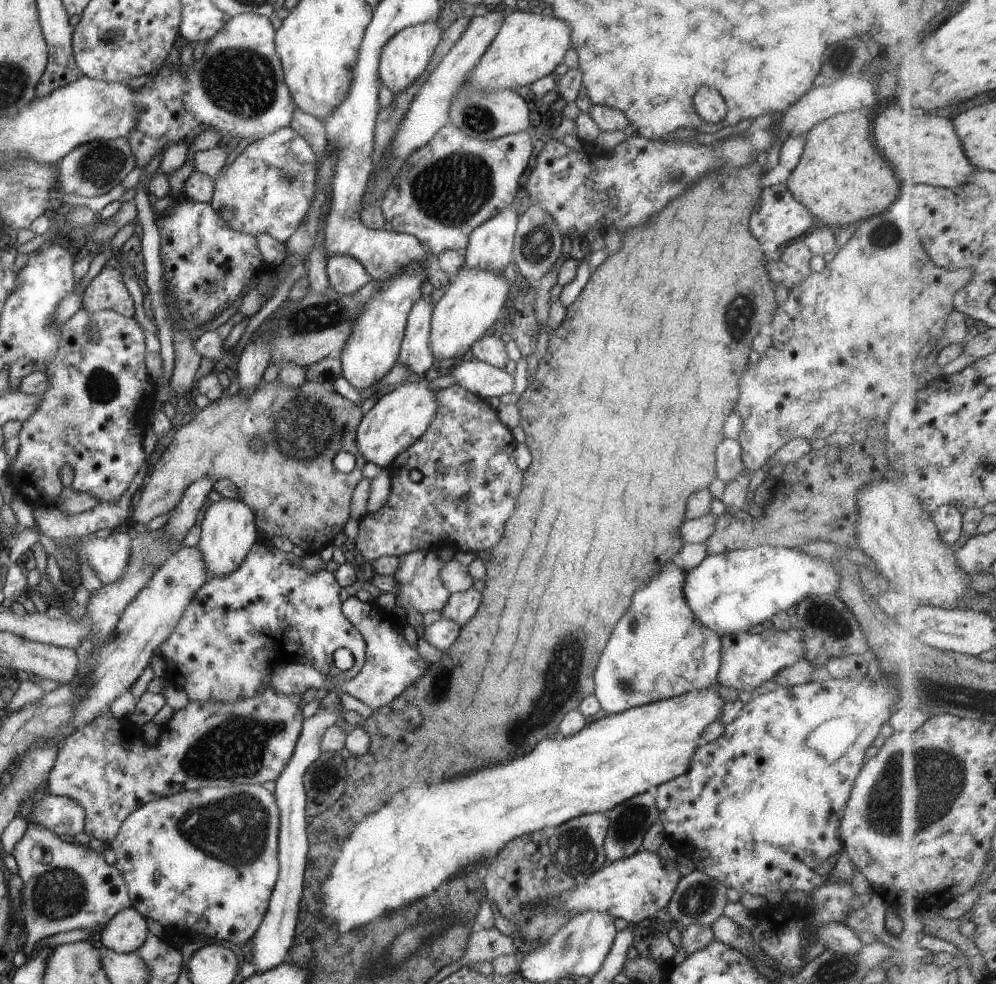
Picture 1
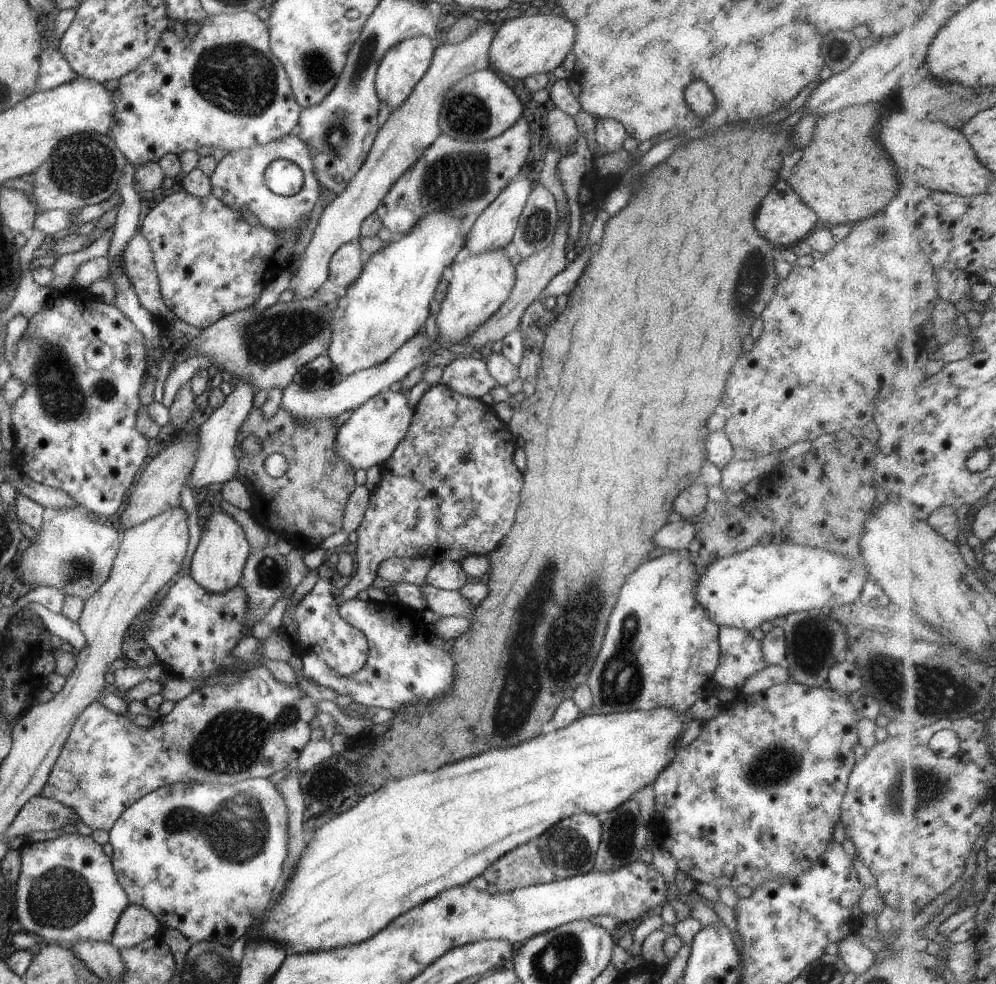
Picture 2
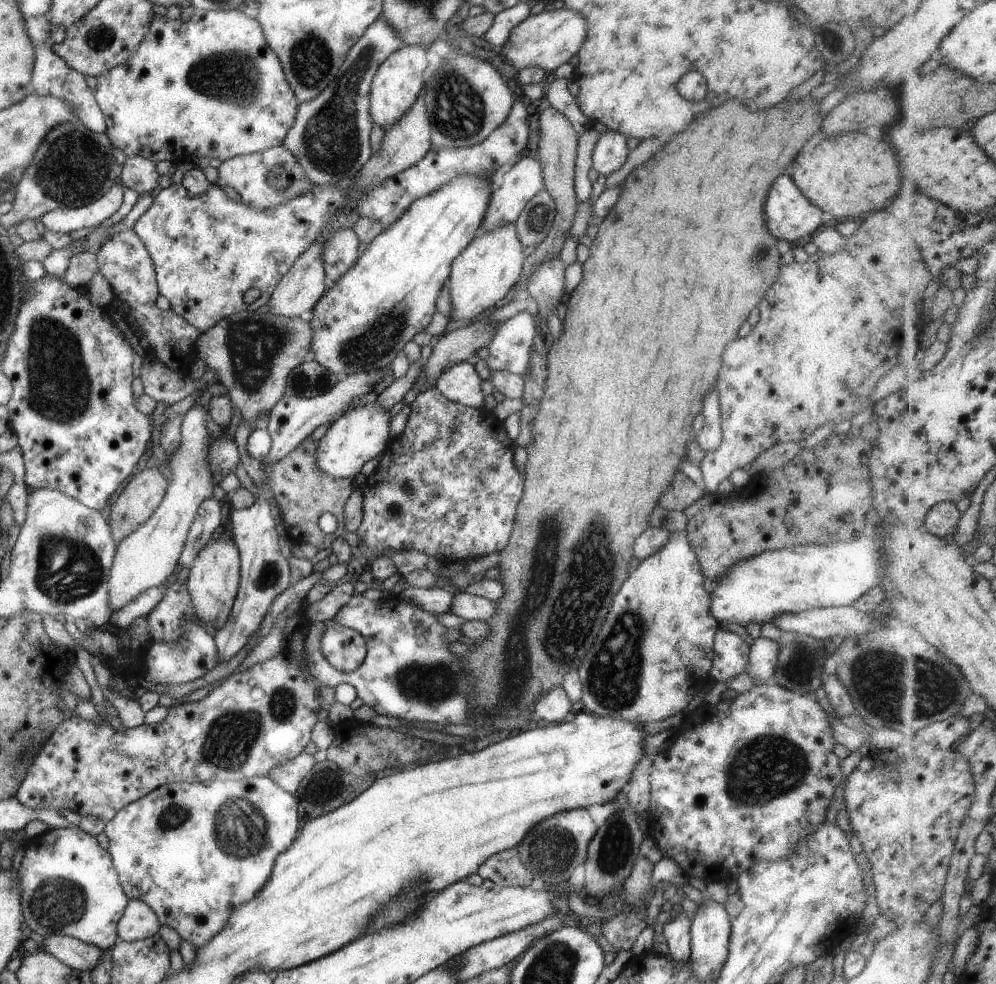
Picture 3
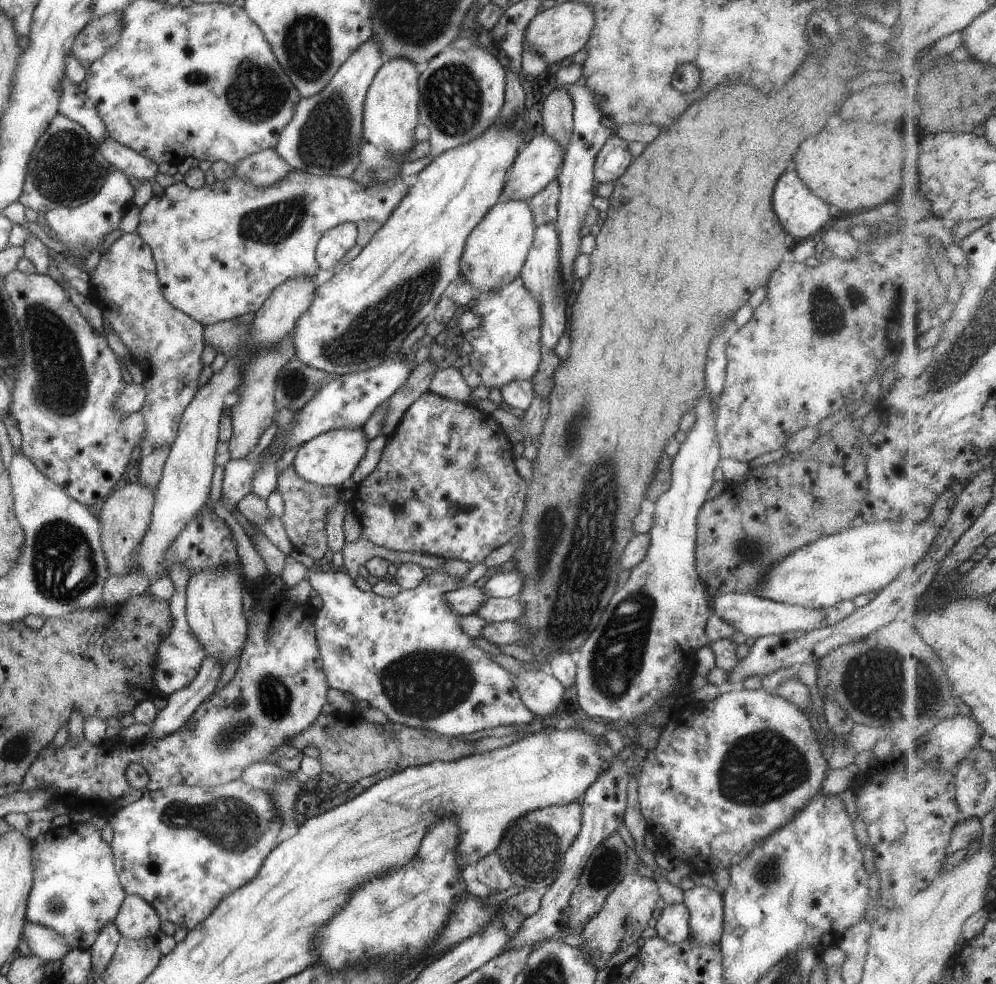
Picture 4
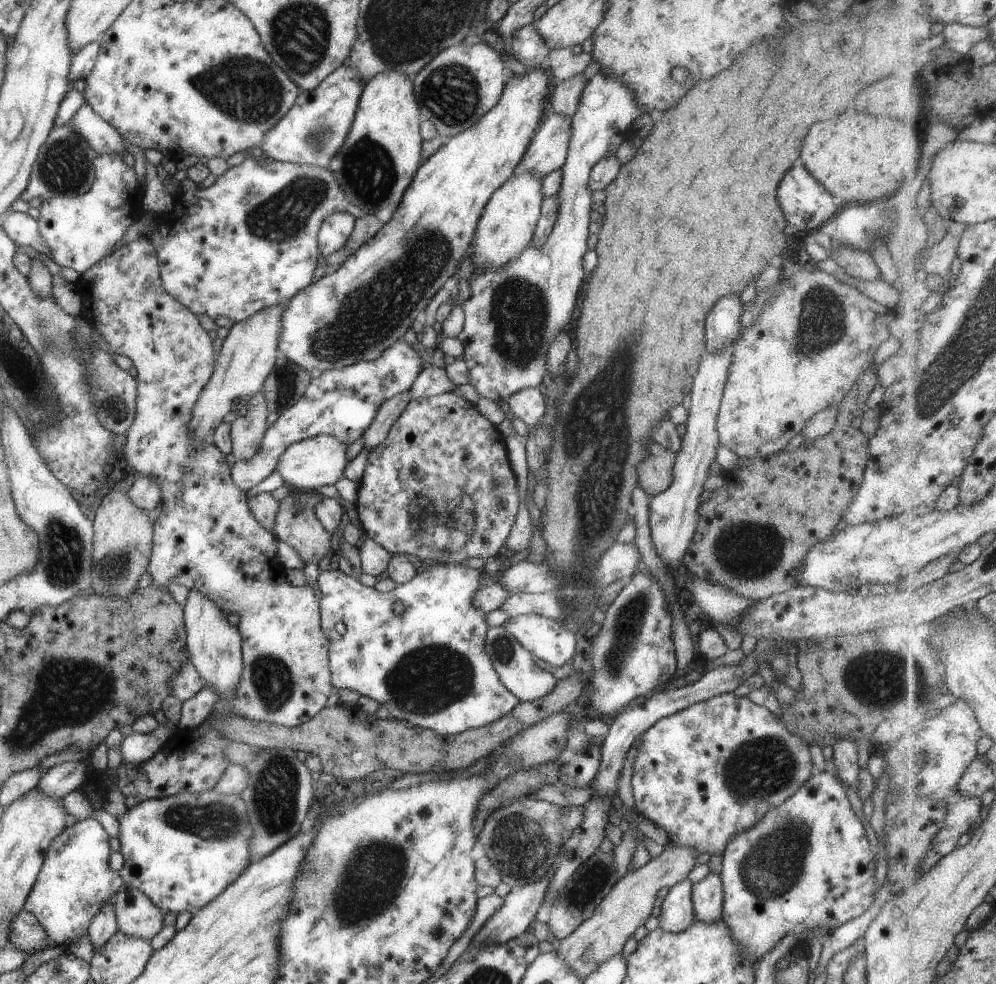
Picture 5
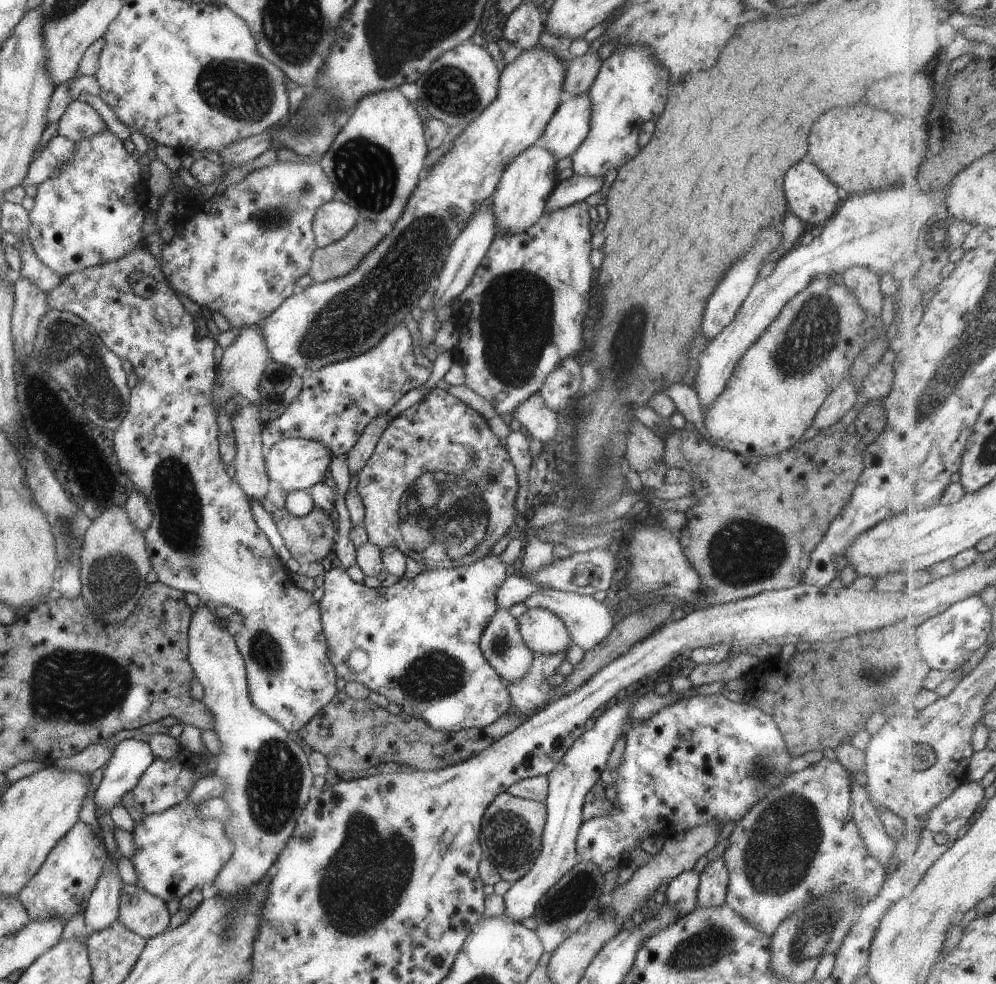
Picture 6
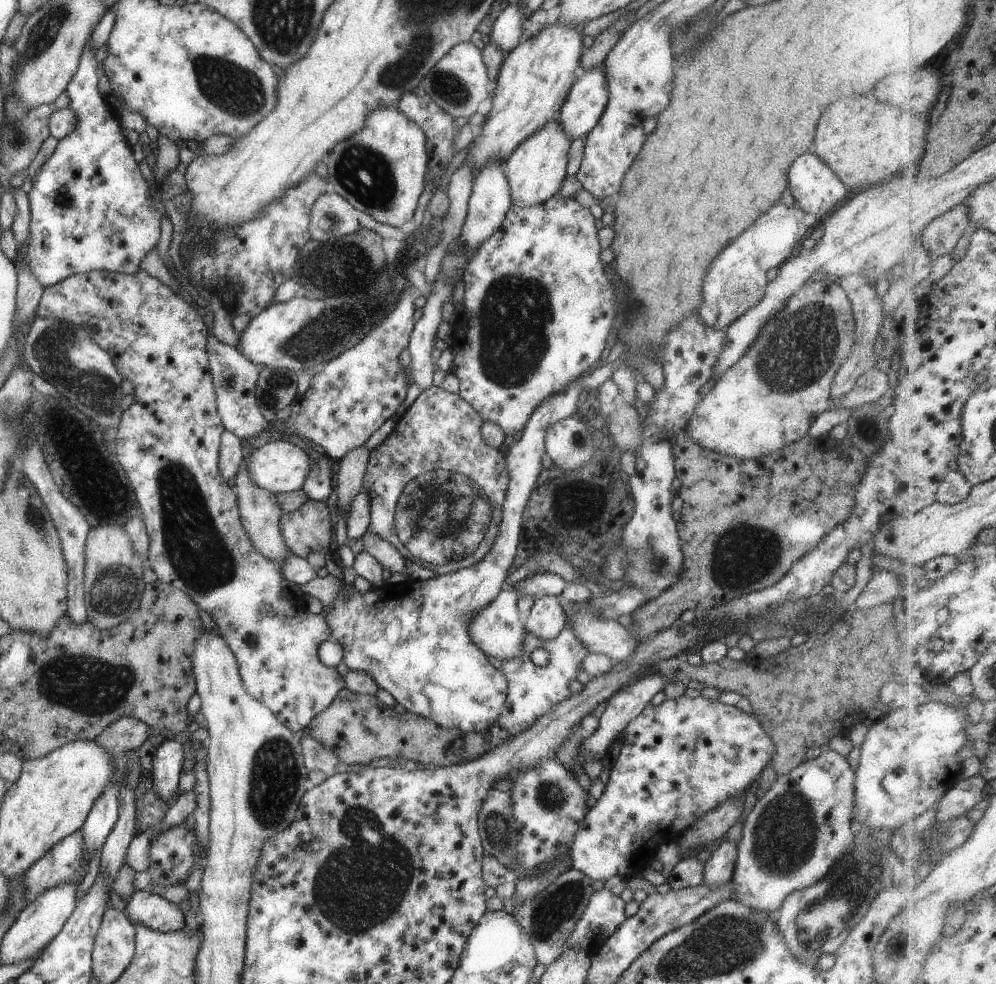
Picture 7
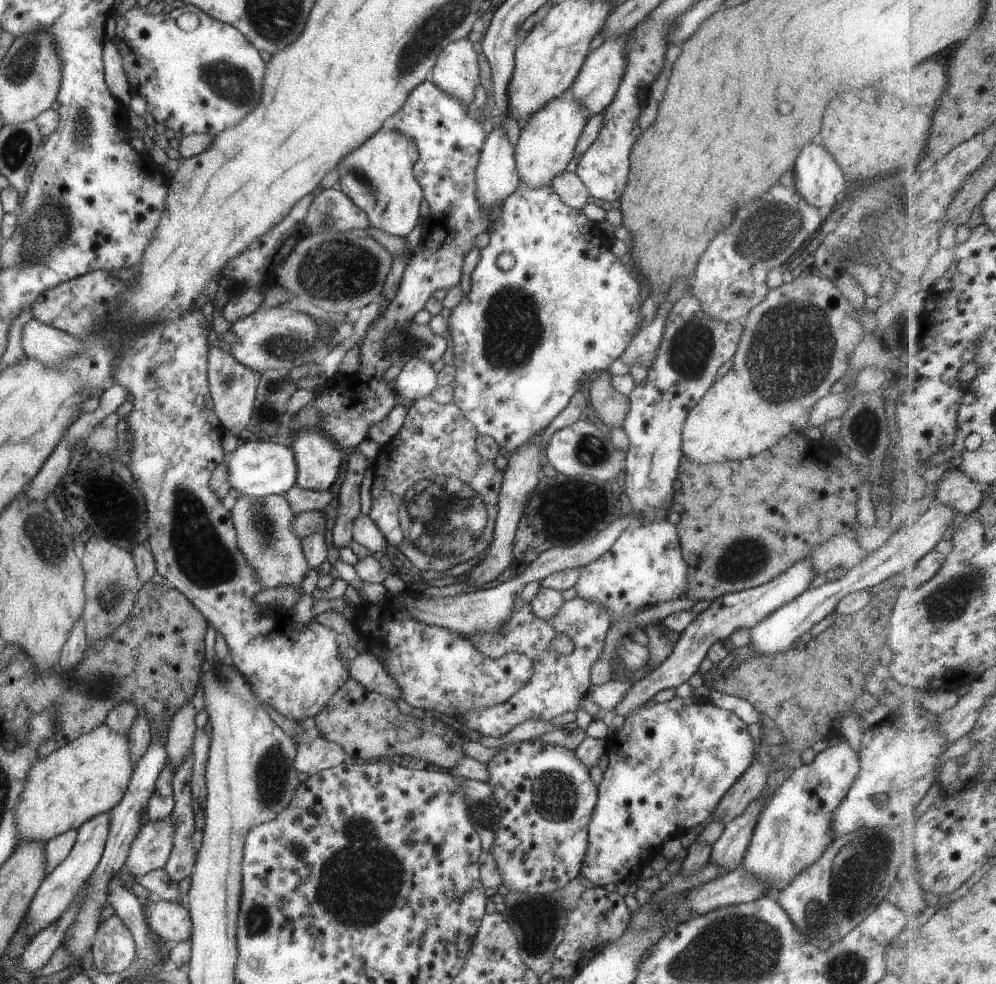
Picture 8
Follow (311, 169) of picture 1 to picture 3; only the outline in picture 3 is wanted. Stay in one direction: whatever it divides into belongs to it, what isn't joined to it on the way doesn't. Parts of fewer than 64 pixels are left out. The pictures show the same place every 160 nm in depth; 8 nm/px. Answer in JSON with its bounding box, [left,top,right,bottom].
[216,145,311,208]

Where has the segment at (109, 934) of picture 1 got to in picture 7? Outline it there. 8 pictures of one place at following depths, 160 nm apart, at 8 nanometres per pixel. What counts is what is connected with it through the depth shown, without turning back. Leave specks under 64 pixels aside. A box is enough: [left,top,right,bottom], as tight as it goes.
[123,889,184,933]

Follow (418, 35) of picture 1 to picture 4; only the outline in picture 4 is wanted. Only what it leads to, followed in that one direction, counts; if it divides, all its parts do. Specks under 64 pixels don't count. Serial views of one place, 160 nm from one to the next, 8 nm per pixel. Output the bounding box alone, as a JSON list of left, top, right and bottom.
[350,57,418,188]

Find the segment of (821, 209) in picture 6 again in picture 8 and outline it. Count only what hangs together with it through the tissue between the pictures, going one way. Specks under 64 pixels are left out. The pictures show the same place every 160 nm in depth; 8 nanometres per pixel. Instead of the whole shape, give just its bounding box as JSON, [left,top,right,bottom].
[793,144,848,209]

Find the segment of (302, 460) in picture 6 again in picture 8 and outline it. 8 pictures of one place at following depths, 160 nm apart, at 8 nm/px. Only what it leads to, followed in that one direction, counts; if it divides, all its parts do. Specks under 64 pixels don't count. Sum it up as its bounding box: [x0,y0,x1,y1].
[226,440,297,497]

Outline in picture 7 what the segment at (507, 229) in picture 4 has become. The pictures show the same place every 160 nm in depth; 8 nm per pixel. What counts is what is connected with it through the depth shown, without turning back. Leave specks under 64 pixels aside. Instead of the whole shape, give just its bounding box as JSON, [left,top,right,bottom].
[503,114,570,207]

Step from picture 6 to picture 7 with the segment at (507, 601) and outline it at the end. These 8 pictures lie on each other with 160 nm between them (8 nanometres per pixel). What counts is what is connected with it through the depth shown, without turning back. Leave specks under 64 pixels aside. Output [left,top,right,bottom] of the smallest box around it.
[514,573,566,599]

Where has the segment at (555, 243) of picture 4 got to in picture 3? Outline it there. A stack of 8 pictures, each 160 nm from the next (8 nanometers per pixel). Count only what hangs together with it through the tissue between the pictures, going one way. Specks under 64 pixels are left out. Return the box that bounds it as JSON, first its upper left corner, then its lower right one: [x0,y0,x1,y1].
[525,256,565,320]

